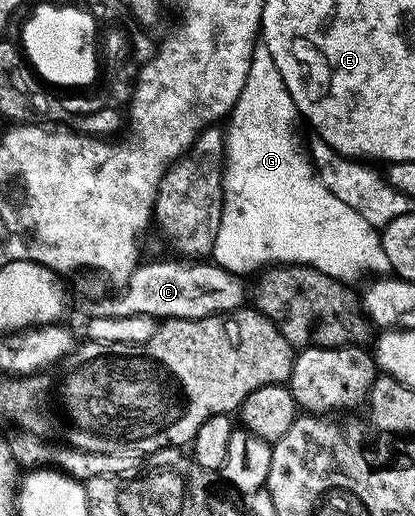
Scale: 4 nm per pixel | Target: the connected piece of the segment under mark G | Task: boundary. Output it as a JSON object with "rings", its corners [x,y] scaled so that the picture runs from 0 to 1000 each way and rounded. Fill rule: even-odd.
{"rings":[[[639,87],[619,93],[598,126],[598,157],[578,172],[578,188],[557,211],[540,246],[542,310],[535,328],[537,409],[528,450],[520,452],[513,508],[569,533],[590,535],[593,525],[629,527],[653,514],[725,514],[757,517],[802,541],[822,541],[843,552],[870,533],[920,537],[940,525],[935,490],[920,481],[913,442],[853,415],[846,399],[786,366],[773,343],[747,310],[747,295],[733,275],[733,262],[718,256],[723,225],[646,103]]]}

